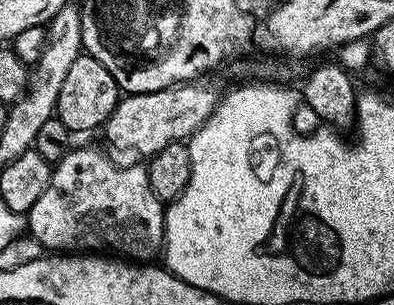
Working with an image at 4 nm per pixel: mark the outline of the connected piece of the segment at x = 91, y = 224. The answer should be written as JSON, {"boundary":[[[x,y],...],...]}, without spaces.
{"boundary":[[[84,146],[81,150],[69,149],[65,157],[53,165],[52,179],[46,192],[38,196],[34,208],[30,208],[26,215],[26,230],[48,252],[107,252],[112,256],[148,264],[159,259],[164,249],[165,209],[165,203],[154,196],[148,171],[143,165],[128,166],[123,170],[102,151]]]}

